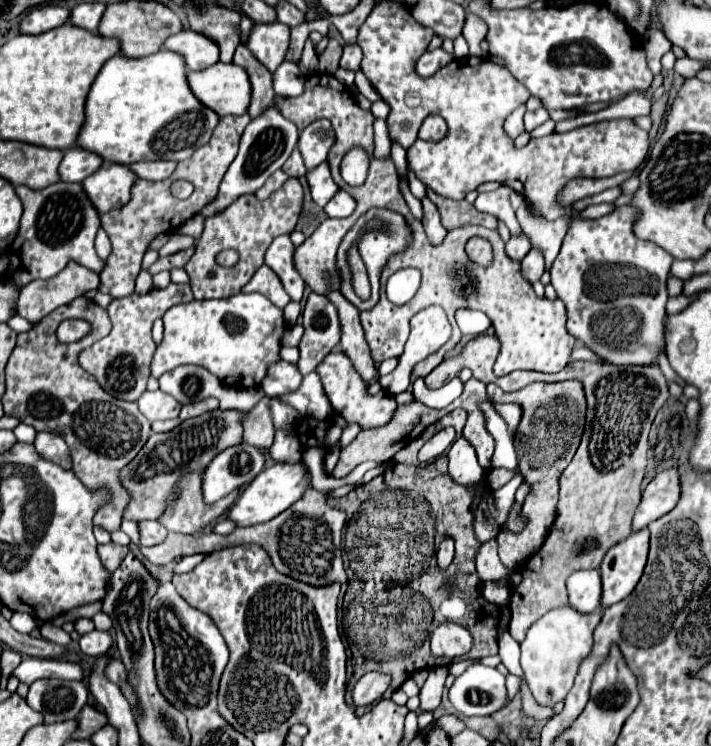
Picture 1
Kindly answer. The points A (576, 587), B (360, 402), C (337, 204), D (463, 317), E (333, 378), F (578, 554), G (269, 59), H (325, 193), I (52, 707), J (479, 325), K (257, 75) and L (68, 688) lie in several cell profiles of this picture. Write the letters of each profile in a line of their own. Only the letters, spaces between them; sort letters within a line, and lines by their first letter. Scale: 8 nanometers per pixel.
A
B E
C
D J
F
G
H
I L
K

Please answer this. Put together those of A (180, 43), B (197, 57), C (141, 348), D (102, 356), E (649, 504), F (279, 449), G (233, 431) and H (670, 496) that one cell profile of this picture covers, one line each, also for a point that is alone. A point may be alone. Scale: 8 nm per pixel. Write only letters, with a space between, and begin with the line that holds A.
A B
C D
E H
F
G

